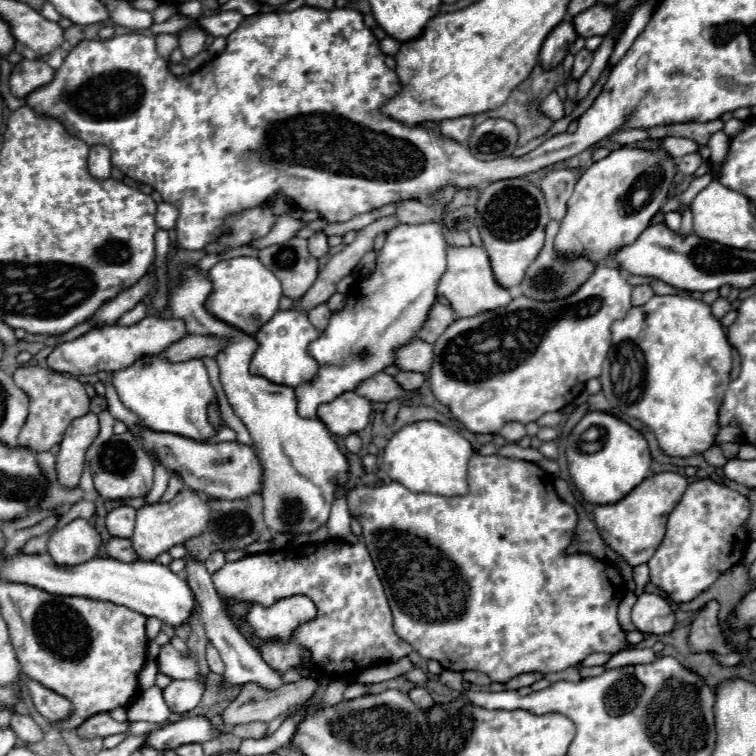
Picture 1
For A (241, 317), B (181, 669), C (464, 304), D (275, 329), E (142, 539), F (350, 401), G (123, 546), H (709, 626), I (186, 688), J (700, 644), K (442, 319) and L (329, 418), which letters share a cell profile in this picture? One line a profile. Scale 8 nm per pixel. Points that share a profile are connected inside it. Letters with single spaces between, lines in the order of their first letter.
A
B
C
D
E
F L
G
H J
I
K

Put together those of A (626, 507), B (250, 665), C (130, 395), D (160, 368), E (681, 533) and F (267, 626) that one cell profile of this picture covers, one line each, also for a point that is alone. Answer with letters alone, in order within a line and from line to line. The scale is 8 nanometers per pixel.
A
B
C D
E
F

